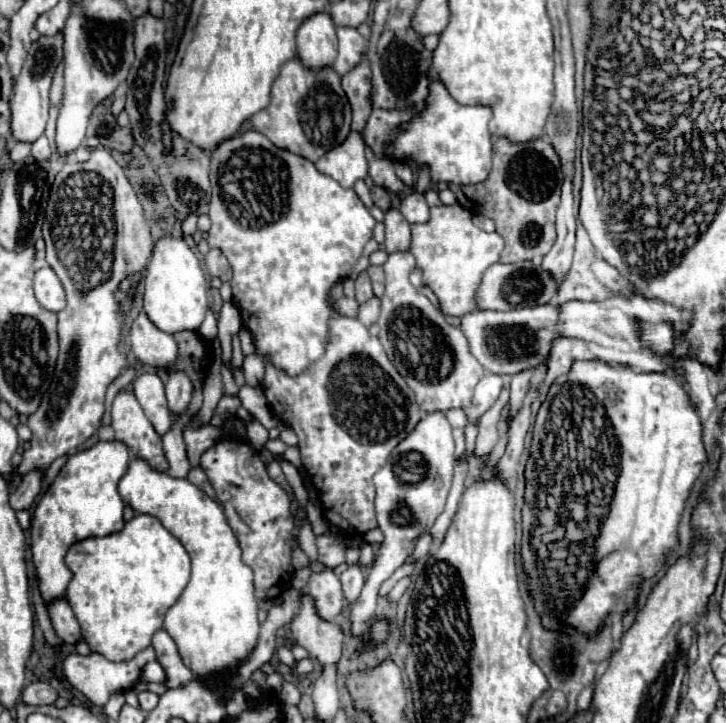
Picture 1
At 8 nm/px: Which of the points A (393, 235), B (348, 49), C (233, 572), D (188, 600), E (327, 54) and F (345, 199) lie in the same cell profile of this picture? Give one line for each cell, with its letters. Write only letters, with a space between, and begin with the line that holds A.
A
B
C D
E
F

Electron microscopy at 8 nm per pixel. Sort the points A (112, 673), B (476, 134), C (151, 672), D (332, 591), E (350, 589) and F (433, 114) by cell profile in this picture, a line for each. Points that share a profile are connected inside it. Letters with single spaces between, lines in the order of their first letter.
A
B F
C
D
E

